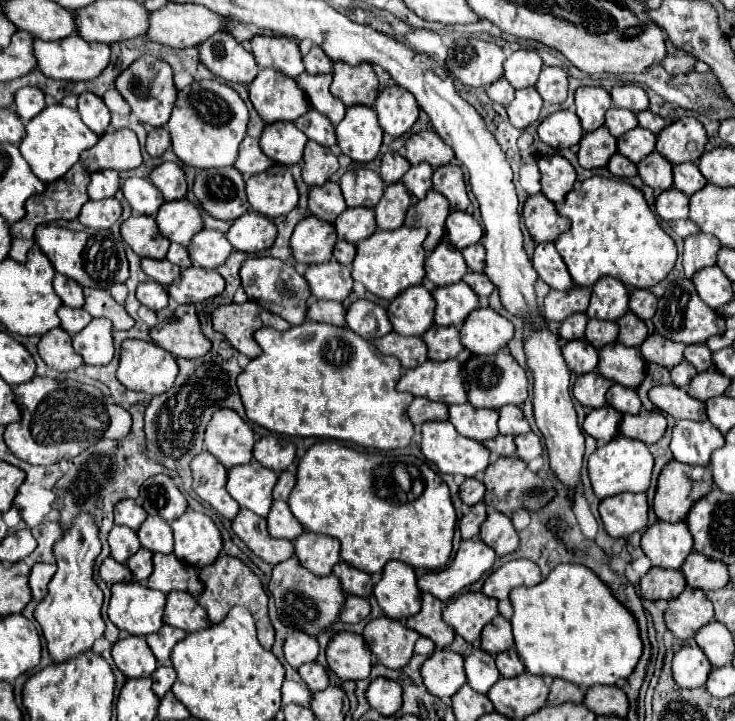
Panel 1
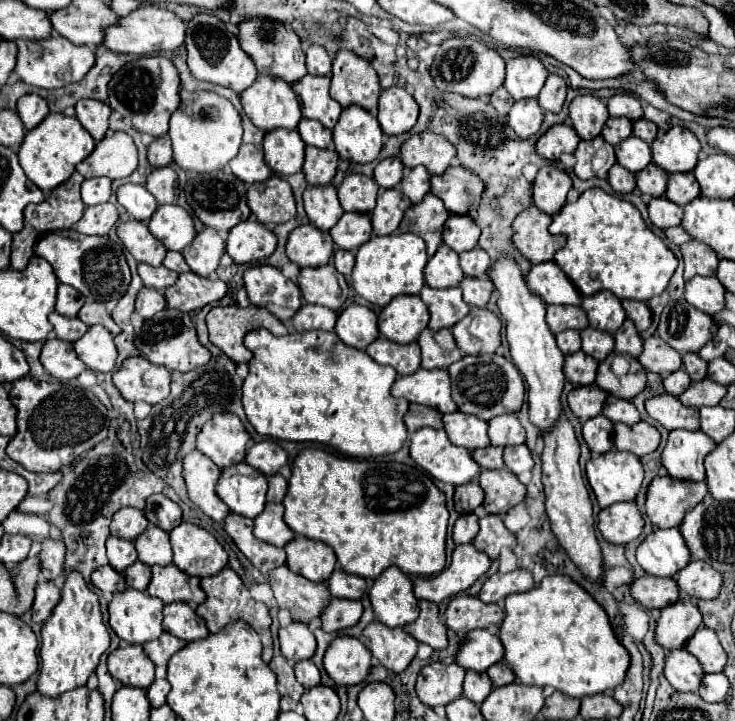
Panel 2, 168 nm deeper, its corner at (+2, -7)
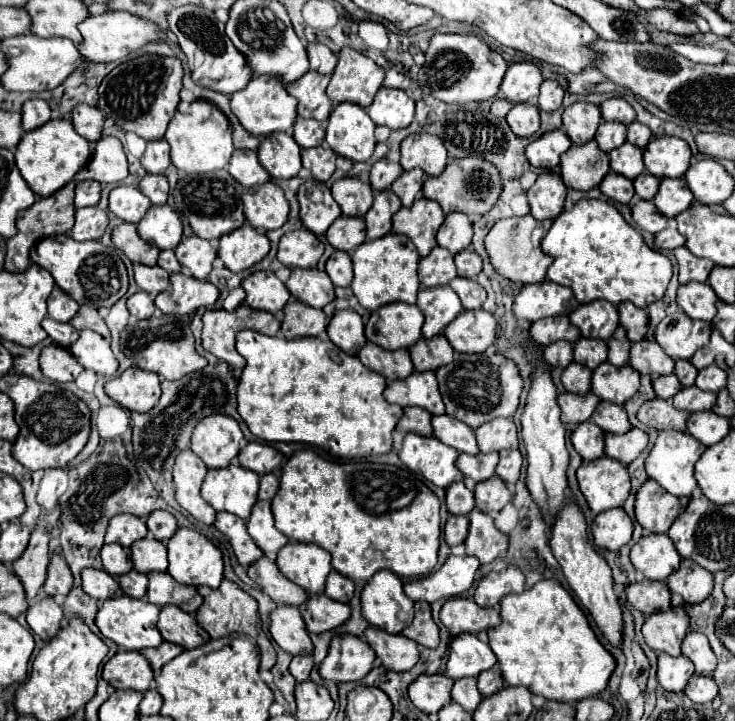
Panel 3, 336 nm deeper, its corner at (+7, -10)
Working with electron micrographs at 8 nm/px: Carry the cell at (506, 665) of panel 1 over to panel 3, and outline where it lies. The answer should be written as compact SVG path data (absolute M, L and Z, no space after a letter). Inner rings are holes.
M492 667L490 671L482 671L482 675L478 675L478 691L482 697L494 695L502 687L504 687L504 679L502 679L498 667Z

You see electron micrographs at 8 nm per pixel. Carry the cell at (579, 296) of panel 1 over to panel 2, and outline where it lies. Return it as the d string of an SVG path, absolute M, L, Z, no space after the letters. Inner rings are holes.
M549 304L547 306L547 324L553 334L563 332L567 328L583 330L589 326L587 314L581 306L561 306L561 304Z

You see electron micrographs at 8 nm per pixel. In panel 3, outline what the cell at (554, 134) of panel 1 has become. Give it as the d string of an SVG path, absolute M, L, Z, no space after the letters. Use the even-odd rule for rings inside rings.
M562 129L548 131L526 147L526 157L536 169L554 169L560 163L562 153L566 153L570 145L572 141Z

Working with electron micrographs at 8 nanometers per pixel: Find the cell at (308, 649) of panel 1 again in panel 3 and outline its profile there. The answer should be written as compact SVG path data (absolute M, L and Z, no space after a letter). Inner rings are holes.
M278 605L270 613L270 627L272 639L290 655L310 655L312 641L304 627L302 615L294 605Z

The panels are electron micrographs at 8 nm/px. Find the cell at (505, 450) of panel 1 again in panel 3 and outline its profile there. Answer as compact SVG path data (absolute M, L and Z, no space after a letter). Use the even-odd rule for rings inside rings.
M462 453L456 459L456 467L460 469L462 477L470 477L476 483L490 479L494 475L496 465L498 465L498 453L488 453L488 455L484 455L484 453L478 453L478 455ZM468 457L476 457L476 459L468 459Z

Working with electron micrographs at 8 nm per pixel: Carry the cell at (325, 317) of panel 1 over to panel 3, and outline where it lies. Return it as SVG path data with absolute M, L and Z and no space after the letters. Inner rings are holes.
M288 301L282 311L282 335L294 337L322 337L326 333L326 315L322 309L304 305L300 301Z

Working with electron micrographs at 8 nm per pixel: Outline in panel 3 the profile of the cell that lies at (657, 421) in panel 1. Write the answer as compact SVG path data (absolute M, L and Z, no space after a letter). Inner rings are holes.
M630 429L624 435L606 433L604 437L604 453L610 459L616 459L624 465L634 461L648 445L648 435L642 429Z

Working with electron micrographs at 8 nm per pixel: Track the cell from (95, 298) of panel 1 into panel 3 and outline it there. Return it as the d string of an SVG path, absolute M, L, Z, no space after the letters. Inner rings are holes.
M82 305L80 311L70 319L70 323L72 323L78 331L82 331L82 329L92 329L92 331L100 333L100 335L106 337L106 339L110 337L110 331L108 331L104 319L102 319L102 317L98 315L98 311L96 311L94 307L90 307L90 305Z

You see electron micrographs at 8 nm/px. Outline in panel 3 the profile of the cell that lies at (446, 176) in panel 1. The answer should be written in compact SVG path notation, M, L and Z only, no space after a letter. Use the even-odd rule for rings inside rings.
M462 157L462 159L452 159L446 165L442 175L428 177L424 181L422 193L424 193L424 197L438 201L442 205L444 213L462 211L466 215L484 215L498 201L502 187L504 187L502 177L500 177L500 171L496 169L496 165L492 165L490 161L486 161L482 157Z

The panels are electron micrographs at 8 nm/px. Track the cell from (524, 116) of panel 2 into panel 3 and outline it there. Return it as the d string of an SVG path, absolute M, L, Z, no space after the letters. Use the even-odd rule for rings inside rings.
M518 103L510 109L510 113L506 115L506 121L510 125L510 129L518 135L518 137L530 137L540 129L540 115L538 115L538 107L530 105L530 103Z

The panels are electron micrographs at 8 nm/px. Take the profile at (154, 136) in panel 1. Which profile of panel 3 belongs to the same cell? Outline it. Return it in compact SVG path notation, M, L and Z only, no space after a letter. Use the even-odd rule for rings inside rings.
M166 139L160 141L150 141L146 145L146 153L142 155L142 167L148 173L164 173L170 165L170 147Z

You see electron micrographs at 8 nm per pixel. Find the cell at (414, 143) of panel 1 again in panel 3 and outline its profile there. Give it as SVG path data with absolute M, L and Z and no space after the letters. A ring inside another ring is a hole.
M426 133L410 135L400 145L400 165L404 169L420 167L428 175L440 175L448 163L446 147L442 139Z

